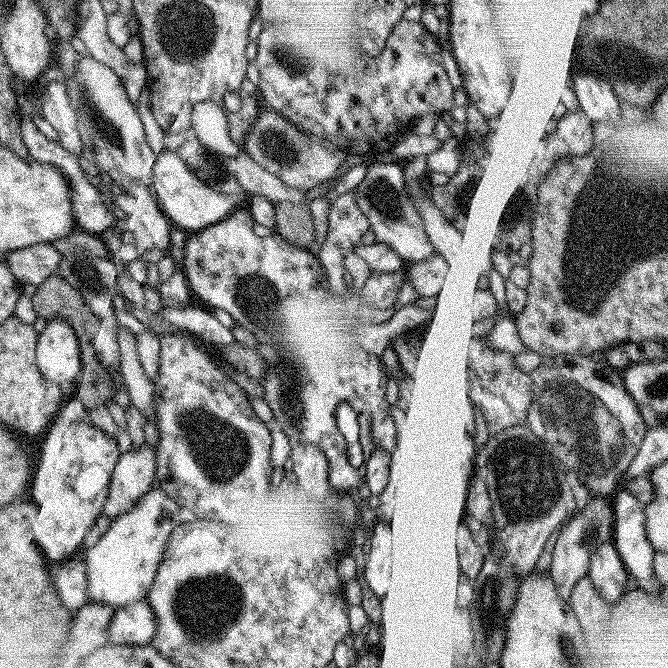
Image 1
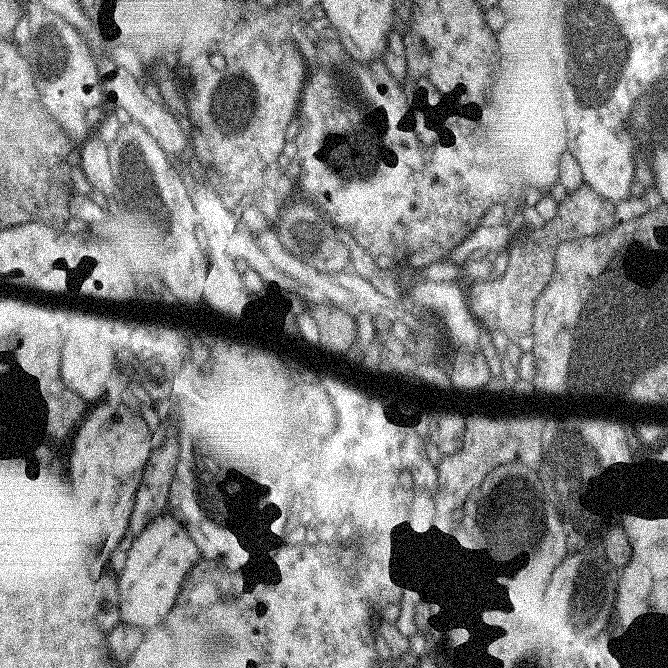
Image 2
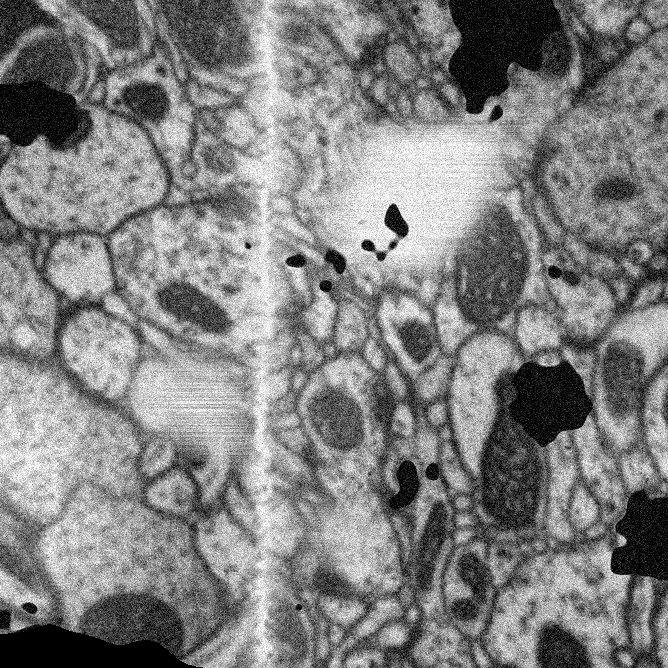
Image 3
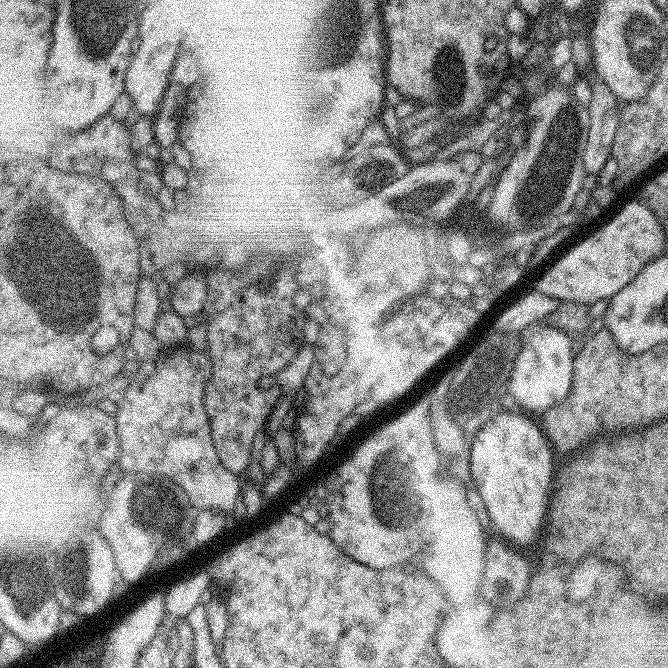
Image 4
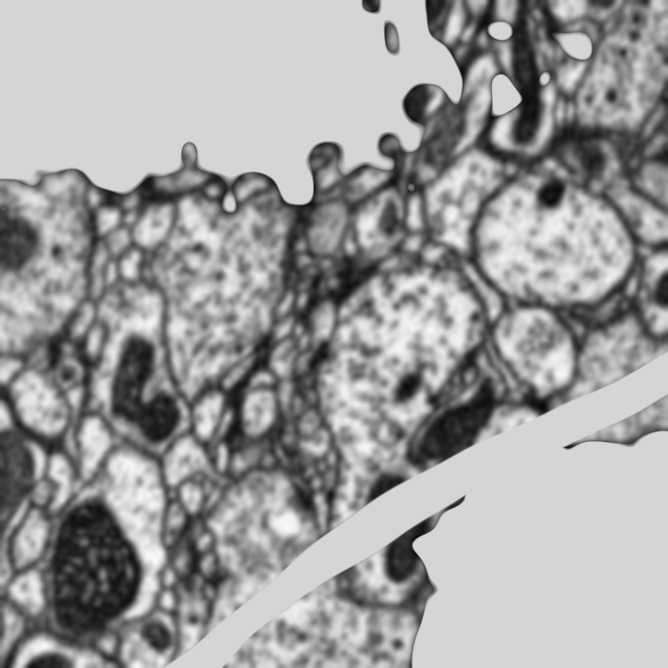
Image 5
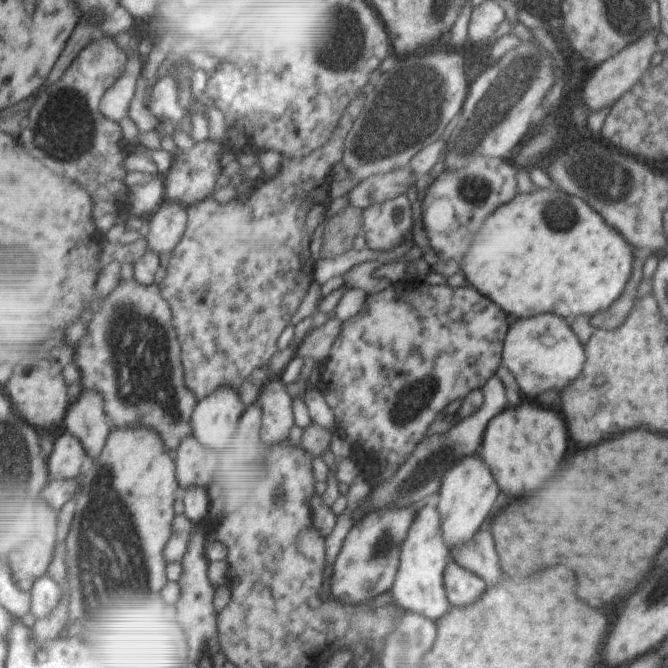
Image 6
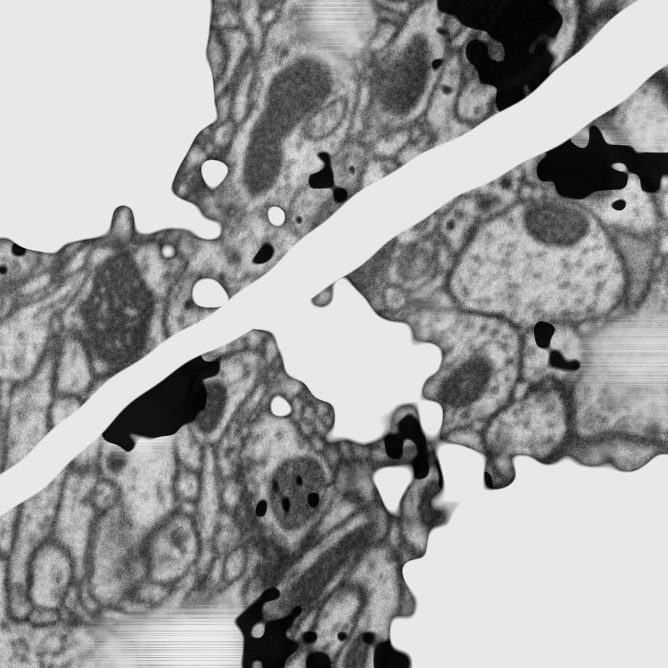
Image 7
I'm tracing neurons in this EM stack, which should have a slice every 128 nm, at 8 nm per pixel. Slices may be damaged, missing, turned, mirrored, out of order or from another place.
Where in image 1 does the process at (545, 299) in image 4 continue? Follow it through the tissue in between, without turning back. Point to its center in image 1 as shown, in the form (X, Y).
(35, 264)

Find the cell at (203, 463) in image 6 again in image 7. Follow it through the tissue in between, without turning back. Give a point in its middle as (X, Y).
(190, 453)

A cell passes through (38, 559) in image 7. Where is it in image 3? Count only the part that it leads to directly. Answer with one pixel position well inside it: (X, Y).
(581, 512)

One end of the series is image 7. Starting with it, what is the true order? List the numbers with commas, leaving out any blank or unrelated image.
7, 3, 6, 5, 4, 2, 1

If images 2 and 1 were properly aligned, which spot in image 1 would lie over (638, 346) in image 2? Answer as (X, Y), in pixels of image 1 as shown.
(630, 236)

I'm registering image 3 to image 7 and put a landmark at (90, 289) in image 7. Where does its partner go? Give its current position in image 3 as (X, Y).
(520, 229)

